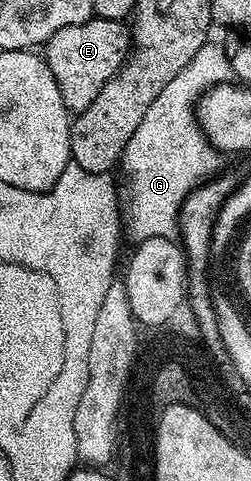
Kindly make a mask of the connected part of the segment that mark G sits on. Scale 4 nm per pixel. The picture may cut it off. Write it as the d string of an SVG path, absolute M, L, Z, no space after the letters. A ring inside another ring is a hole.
M208 40L201 52L197 52L197 56L193 56L193 60L189 60L189 64L181 68L181 72L177 72L177 76L173 76L169 84L165 84L165 89L158 94L157 100L149 104L149 112L145 112L141 124L137 124L137 132L133 132L129 144L123 149L121 159L121 170L127 173L127 190L131 193L125 198L125 226L126 229L127 226L131 229L135 240L143 242L150 237L178 239L181 204L191 190L220 173L220 151L208 142L207 135L203 133L203 127L196 117L196 107L200 96L206 90L230 83L232 78L226 49L222 45L219 47L215 40Z

